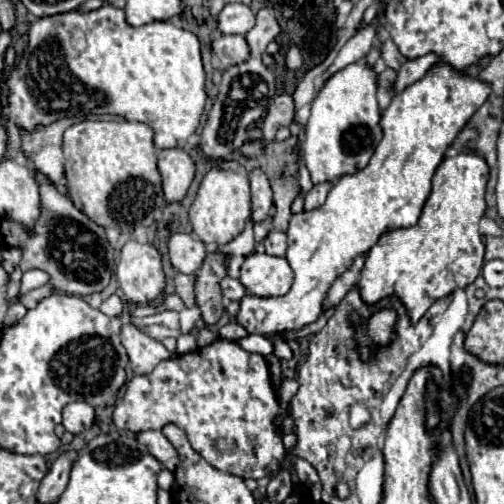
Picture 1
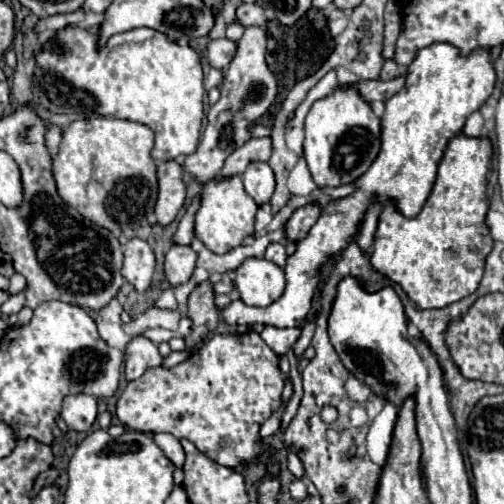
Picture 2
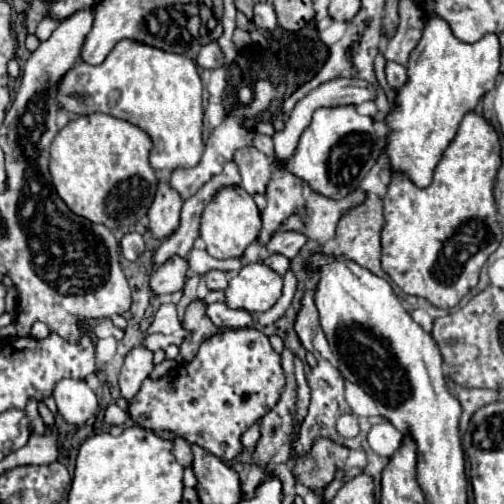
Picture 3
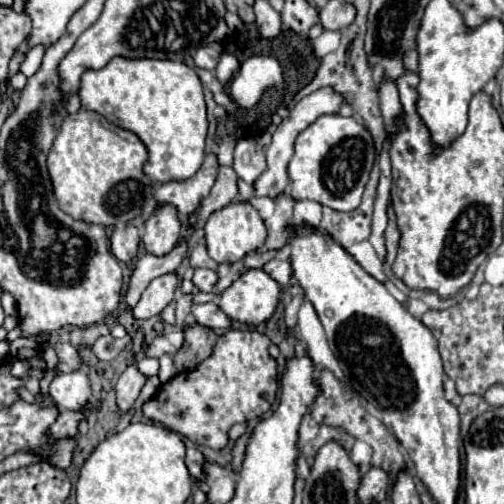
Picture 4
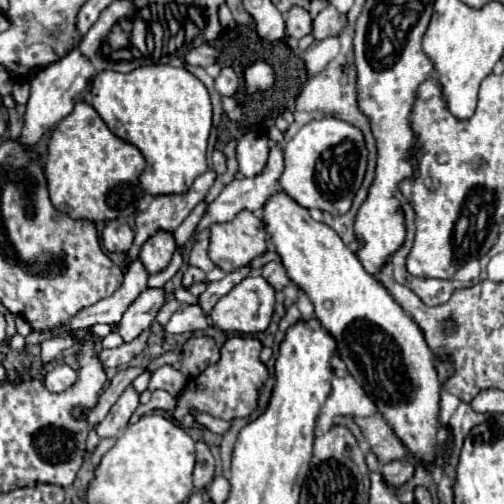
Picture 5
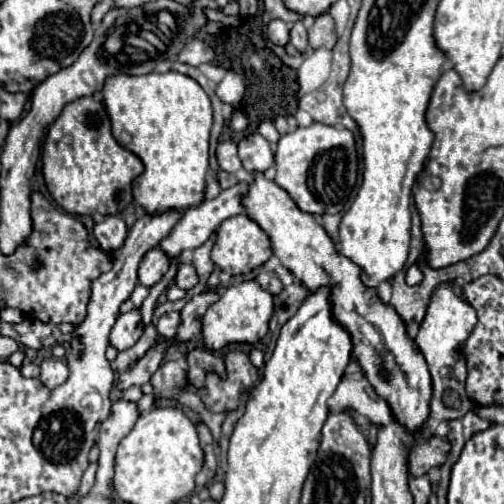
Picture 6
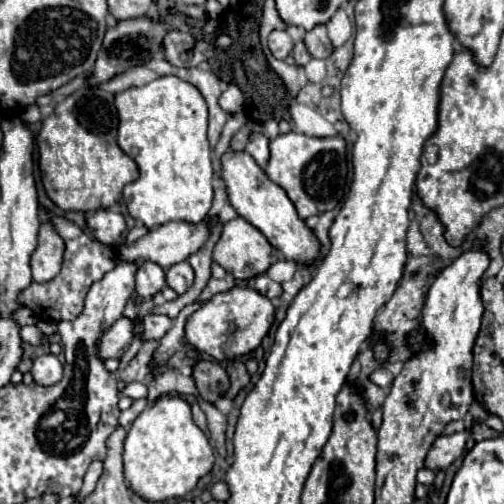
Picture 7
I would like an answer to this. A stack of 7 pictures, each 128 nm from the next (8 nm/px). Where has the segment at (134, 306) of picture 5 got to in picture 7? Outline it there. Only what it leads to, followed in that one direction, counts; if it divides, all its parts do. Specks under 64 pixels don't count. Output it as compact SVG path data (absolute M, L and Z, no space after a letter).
M122 316L104 336L100 342L100 356L104 360L108 358L122 358L122 354L128 350L128 346L134 340L134 320Z

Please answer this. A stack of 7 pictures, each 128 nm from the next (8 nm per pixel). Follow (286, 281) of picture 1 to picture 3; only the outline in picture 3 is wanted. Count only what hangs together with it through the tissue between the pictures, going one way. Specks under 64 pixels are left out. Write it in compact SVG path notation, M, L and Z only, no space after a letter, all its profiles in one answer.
M248 264L228 282L226 304L230 308L248 308L266 312L282 296L282 276L266 264Z

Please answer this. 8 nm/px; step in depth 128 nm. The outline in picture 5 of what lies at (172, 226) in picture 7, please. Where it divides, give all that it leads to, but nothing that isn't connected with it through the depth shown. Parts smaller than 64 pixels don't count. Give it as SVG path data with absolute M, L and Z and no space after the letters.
M280 142L280 144L276 144L276 146L270 148L268 164L264 166L264 170L262 170L258 176L254 176L254 178L242 178L242 180L232 180L232 182L220 192L220 196L210 204L208 212L202 216L202 220L200 220L200 224L198 224L196 230L202 232L202 230L210 228L214 222L228 222L228 220L232 220L240 210L252 210L252 212L254 212L254 210L262 208L262 206L280 190L278 180L280 180L280 174L282 174L282 170L284 170L282 146L284 146L284 142Z

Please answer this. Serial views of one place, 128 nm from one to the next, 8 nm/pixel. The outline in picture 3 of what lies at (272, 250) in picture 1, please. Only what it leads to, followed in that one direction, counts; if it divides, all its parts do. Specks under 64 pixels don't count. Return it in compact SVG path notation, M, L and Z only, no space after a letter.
M272 254L272 256L268 256L268 258L264 260L264 264L270 266L270 268L272 268L274 272L278 272L280 276L284 276L286 270L290 268L290 260L288 260L286 256L282 256L282 254Z

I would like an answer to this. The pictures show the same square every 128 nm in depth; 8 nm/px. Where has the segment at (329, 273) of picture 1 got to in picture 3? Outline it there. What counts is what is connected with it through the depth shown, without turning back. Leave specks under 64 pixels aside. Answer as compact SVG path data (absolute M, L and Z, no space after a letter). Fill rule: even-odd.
M428 18L424 34L408 58L406 84L396 92L394 108L390 108L384 118L384 124L388 126L384 150L390 158L390 172L404 174L418 188L426 188L432 182L434 168L446 146L456 136L462 118L494 88L500 72L498 68L498 36L488 34L480 42L464 44L452 36L444 20ZM210 304L208 308L208 316L210 320L218 326L218 328L246 328L246 326L252 326L254 322L254 316L252 312L244 310L244 308L230 308L228 304Z

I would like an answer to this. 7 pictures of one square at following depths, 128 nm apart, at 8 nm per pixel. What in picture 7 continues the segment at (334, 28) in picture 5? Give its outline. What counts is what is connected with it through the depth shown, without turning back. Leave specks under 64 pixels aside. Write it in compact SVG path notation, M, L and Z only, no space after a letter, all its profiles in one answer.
M318 24L310 32L306 32L304 42L306 42L306 48L308 48L312 58L328 58L332 54L332 50L334 50L334 46L332 46L332 42L330 42L330 38L326 34L324 24Z

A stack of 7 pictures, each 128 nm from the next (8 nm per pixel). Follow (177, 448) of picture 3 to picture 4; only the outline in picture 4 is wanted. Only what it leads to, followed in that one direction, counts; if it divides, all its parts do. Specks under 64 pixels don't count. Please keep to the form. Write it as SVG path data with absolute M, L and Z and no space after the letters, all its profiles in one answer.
M188 448L186 450L186 466L188 466L188 472L190 476L194 478L202 478L202 464L204 464L204 454L198 450L198 448Z

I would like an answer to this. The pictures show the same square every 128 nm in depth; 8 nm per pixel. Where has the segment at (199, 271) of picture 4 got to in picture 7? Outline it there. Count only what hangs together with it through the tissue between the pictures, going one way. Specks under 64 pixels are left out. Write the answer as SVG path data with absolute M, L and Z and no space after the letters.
M178 262L166 270L166 284L176 290L178 294L184 294L194 282L194 270L188 262Z

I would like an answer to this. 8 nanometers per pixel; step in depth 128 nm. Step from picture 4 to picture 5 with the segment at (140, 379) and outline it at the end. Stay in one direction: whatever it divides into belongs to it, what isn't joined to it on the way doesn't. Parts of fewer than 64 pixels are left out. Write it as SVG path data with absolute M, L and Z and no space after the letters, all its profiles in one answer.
M130 384L122 396L116 400L116 404L110 408L108 416L98 424L96 432L100 438L110 438L110 436L118 436L120 430L126 426L126 422L130 420L130 416L134 414L134 410L138 408L138 392L134 390L134 386Z

